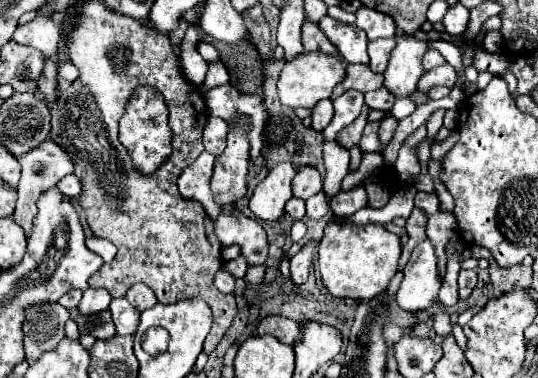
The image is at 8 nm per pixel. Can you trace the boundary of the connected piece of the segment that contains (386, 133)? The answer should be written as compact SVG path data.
M385 117L385 119L381 121L381 125L379 125L379 139L381 139L383 147L391 141L395 127L397 127L397 119L395 119L395 117Z

